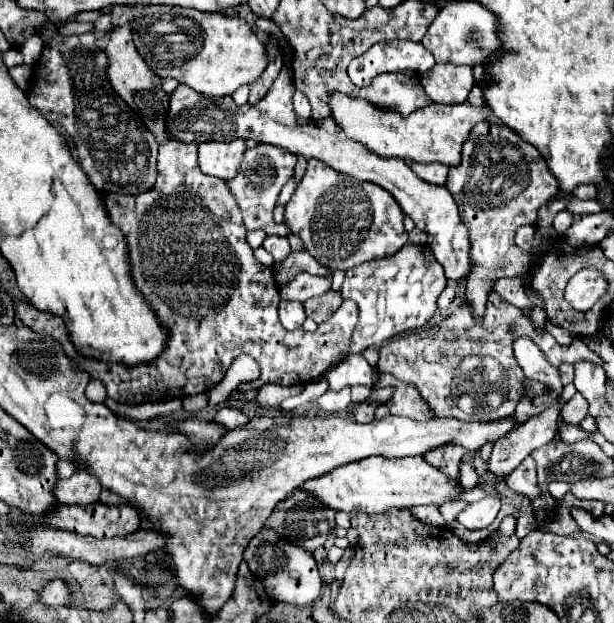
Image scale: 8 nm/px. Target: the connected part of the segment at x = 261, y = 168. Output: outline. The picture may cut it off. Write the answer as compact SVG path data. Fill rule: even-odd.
M259 144L255 148L249 148L245 154L245 160L241 164L241 172L227 180L231 186L233 196L239 202L239 208L243 212L243 224L247 230L265 230L265 234L277 234L277 236L289 236L291 230L285 224L275 224L273 220L273 208L277 204L277 196L283 188L283 184L293 176L297 156L291 152L285 152L279 146Z

